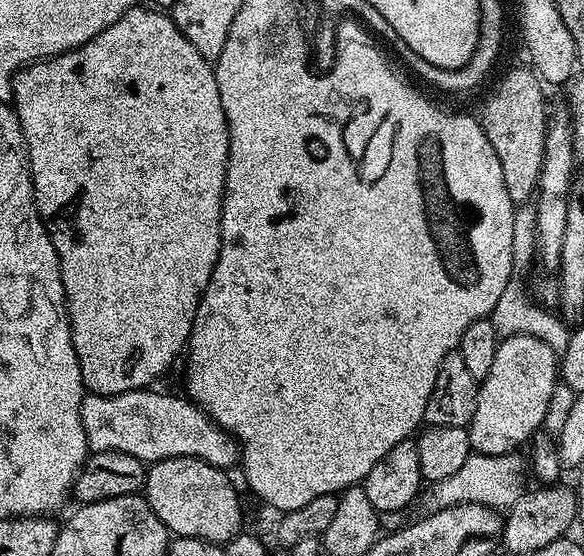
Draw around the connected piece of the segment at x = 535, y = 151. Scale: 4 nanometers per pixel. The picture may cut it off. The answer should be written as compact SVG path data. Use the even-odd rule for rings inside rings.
M533 69L510 70L498 82L498 87L486 98L482 106L480 121L500 160L500 169L504 172L504 188L516 204L526 204L535 197L544 164L544 140L548 125L546 102L542 99L544 83Z

